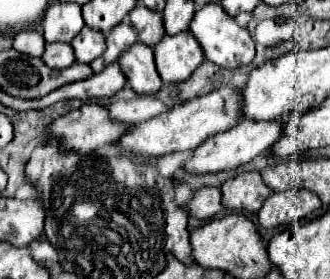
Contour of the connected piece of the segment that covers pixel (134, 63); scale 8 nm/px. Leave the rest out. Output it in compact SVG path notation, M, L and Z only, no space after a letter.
M135 42L125 56L121 56L121 70L127 76L129 86L139 94L155 94L163 86L153 58L153 48L143 42Z

